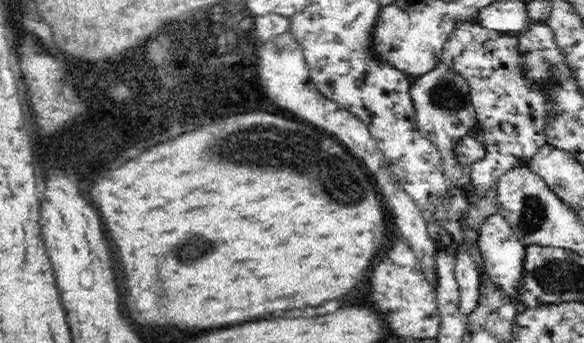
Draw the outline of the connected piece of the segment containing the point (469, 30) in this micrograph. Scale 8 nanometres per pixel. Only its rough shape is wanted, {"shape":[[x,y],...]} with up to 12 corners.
{"shape":[[455,24],[440,62],[467,80],[486,156],[471,205],[548,142],[516,36]]}

